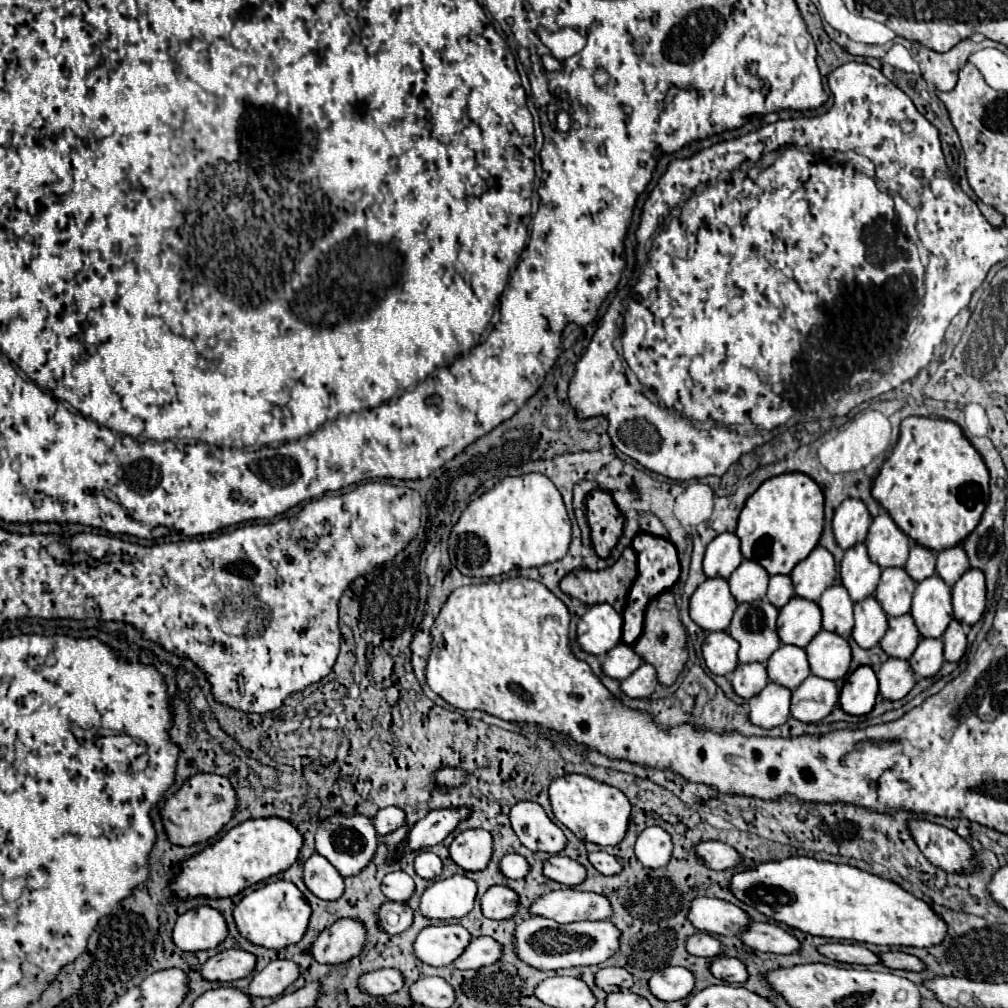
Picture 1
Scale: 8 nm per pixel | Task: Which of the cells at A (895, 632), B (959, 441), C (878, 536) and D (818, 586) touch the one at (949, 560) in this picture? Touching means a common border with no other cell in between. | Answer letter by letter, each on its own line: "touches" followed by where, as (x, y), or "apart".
A: apart
B: touches (949, 547)
C: apart
D: apart

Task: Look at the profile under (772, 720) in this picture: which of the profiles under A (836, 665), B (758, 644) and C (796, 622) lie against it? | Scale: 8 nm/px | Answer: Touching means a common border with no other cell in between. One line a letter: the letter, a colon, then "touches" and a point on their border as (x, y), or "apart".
A: apart
B: apart
C: apart

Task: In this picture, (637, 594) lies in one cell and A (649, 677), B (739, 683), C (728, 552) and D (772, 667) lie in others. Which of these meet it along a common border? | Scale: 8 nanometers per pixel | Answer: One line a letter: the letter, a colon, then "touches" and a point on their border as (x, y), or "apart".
A: apart
B: apart
C: apart
D: apart

